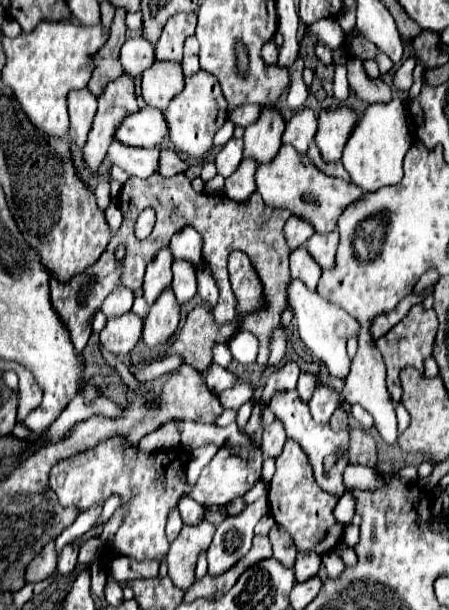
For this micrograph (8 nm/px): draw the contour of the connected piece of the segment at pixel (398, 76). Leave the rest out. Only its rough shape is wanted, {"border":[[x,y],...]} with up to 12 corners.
{"border":[[410,58],[392,76],[398,90],[410,90],[412,68]]}

